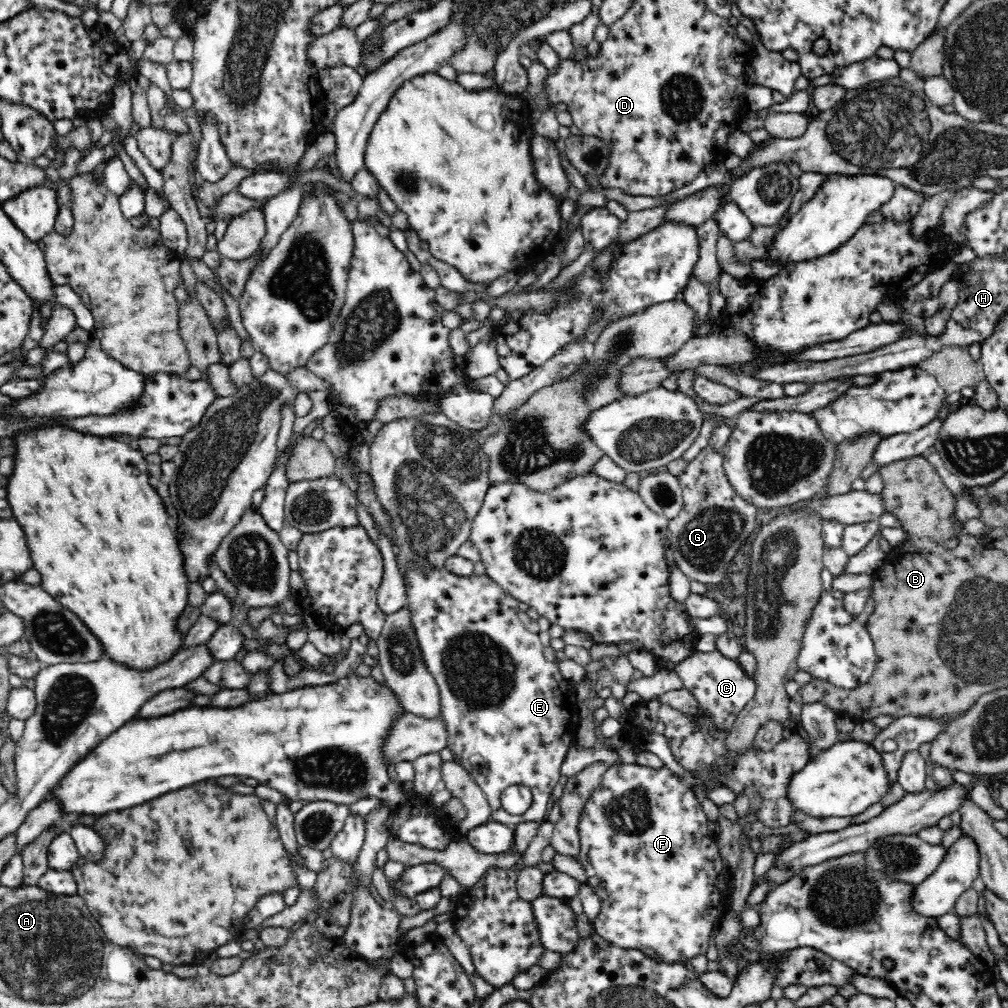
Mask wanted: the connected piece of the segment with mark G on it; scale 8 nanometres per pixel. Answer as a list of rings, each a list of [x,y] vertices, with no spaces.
[[[726,423],[717,426],[708,441],[708,446],[702,449],[692,462],[688,463],[686,470],[678,476],[678,481],[683,493],[682,510],[676,518],[669,520],[668,531],[670,548],[673,552],[677,567],[692,581],[714,584],[724,590],[726,586],[726,570],[732,562],[738,548],[745,543],[746,538],[754,533],[756,520],[762,512],[760,508],[744,501],[728,483],[728,477],[724,473],[724,448],[731,435],[731,427]]]

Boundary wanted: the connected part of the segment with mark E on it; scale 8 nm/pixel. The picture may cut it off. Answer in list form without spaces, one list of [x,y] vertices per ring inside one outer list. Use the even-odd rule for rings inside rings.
[[[410,563],[405,568],[405,575],[403,576],[405,581],[407,609],[410,611],[410,620],[412,621],[413,631],[416,633],[420,650],[422,651],[423,661],[425,662],[428,672],[434,677],[436,684],[440,691],[440,714],[441,719],[444,720],[446,725],[446,733],[448,737],[447,746],[454,753],[454,760],[459,762],[468,772],[471,778],[482,789],[482,792],[488,799],[488,804],[491,808],[490,820],[498,821],[502,824],[522,824],[522,822],[538,822],[554,817],[555,813],[548,813],[548,800],[552,796],[552,790],[554,786],[558,784],[560,778],[560,766],[568,750],[570,750],[570,744],[575,741],[570,738],[572,734],[575,734],[574,720],[569,720],[569,710],[572,710],[570,706],[574,706],[574,685],[570,683],[567,678],[559,669],[558,662],[550,662],[546,660],[542,653],[542,643],[538,634],[532,633],[527,630],[520,622],[518,617],[518,602],[510,594],[506,593],[494,580],[491,580],[486,575],[476,575],[472,573],[470,576],[456,576],[448,569],[432,569],[431,571],[424,571],[420,569],[416,563]],[[517,784],[518,786],[528,786],[532,793],[532,803],[530,807],[523,814],[514,815],[508,813],[500,803],[500,796],[502,792]]]

